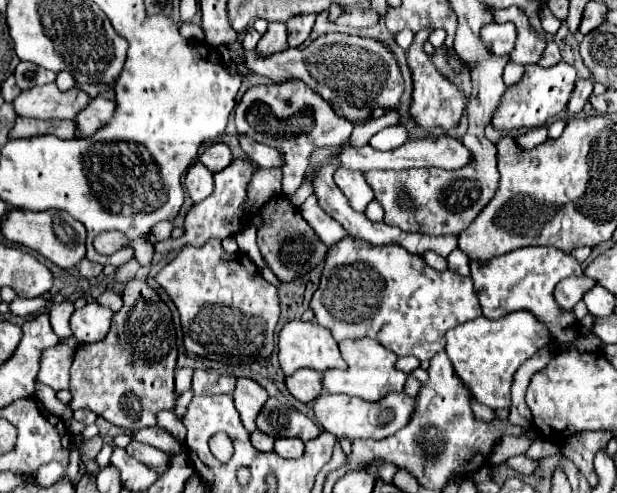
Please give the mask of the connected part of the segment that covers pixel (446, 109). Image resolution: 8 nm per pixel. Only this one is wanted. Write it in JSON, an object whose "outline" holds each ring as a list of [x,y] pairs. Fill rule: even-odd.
{"outline":[[[424,29],[424,31],[418,31],[410,49],[408,49],[408,67],[412,71],[412,83],[414,83],[414,91],[412,91],[412,103],[410,103],[410,119],[420,125],[422,129],[430,131],[434,127],[442,127],[442,129],[452,129],[460,123],[462,115],[464,115],[464,109],[466,109],[466,95],[452,83],[448,81],[436,67],[434,63],[428,59],[428,55],[424,53],[422,49],[422,43],[430,37],[432,29]]]}

